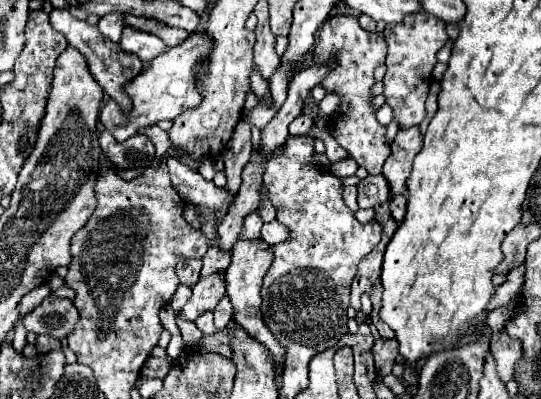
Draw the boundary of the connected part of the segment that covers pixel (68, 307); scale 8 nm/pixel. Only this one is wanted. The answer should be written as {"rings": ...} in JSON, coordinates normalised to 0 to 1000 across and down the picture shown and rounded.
{"rings":[[[92,737],[55,787],[44,792],[44,817],[52,832],[89,837],[111,852],[137,827],[144,802],[148,787],[133,752]]]}

